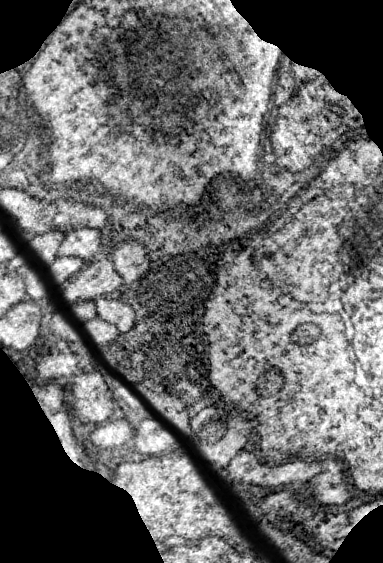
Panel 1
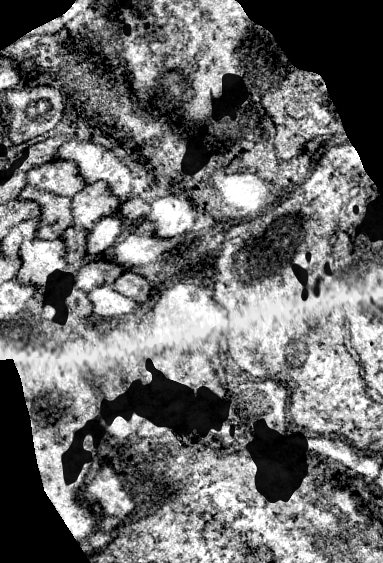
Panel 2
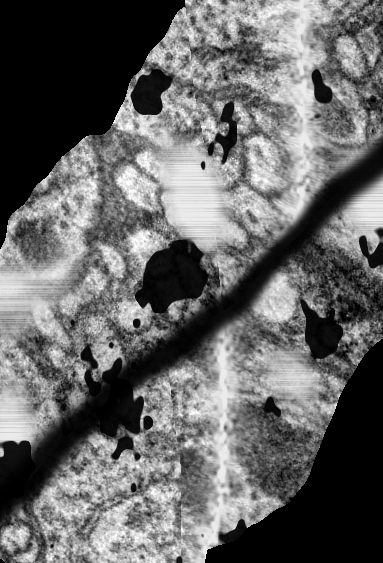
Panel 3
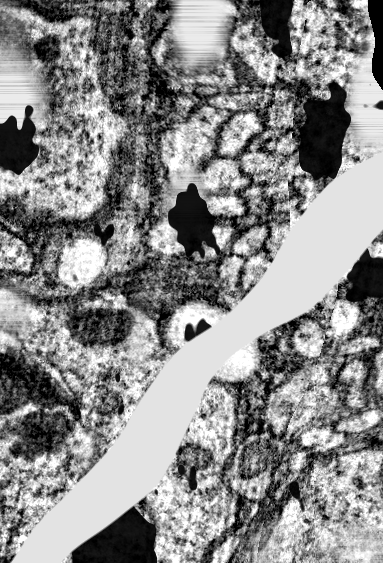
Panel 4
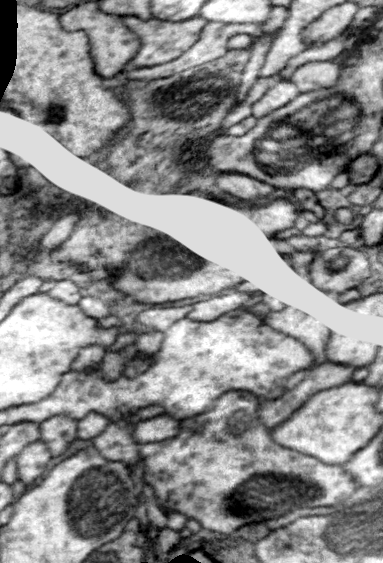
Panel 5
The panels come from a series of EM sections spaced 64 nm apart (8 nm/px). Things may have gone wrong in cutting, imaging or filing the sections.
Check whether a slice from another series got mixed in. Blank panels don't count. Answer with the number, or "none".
5

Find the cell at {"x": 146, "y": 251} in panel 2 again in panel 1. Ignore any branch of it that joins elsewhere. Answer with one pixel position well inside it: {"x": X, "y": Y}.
{"x": 96, "y": 281}

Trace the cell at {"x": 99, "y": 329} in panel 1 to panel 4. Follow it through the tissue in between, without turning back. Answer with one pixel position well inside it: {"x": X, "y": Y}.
{"x": 254, "y": 270}

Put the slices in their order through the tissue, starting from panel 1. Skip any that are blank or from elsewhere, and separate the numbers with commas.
1, 4, 3, 2

